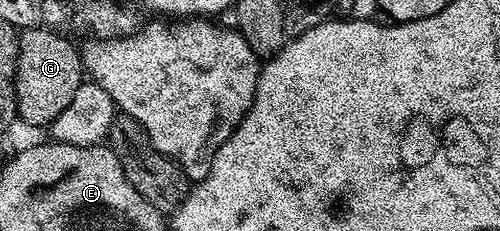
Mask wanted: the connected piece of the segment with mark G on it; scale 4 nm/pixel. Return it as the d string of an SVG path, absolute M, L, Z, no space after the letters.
M26 26L18 33L17 115L29 126L48 127L75 97L83 81L83 54L56 29Z

